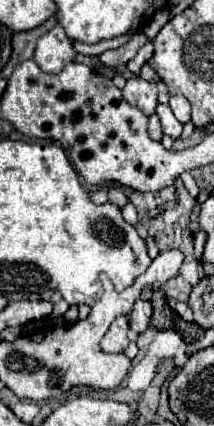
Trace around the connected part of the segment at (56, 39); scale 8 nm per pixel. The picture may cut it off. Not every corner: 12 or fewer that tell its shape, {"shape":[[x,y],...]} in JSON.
{"shape":[[62,26],[44,34],[34,52],[42,72],[58,74],[76,56]]}

